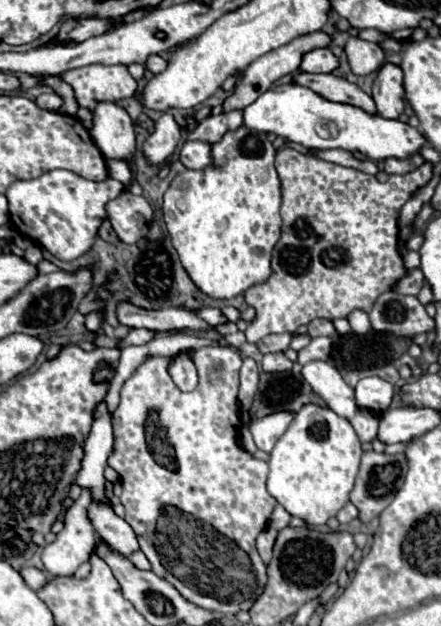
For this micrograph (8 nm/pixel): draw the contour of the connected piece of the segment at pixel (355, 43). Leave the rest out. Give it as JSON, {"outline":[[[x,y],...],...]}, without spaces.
{"outline":[[[350,38],[344,46],[350,68],[354,74],[376,72],[384,64],[384,50],[378,44],[366,42],[362,38]]]}

